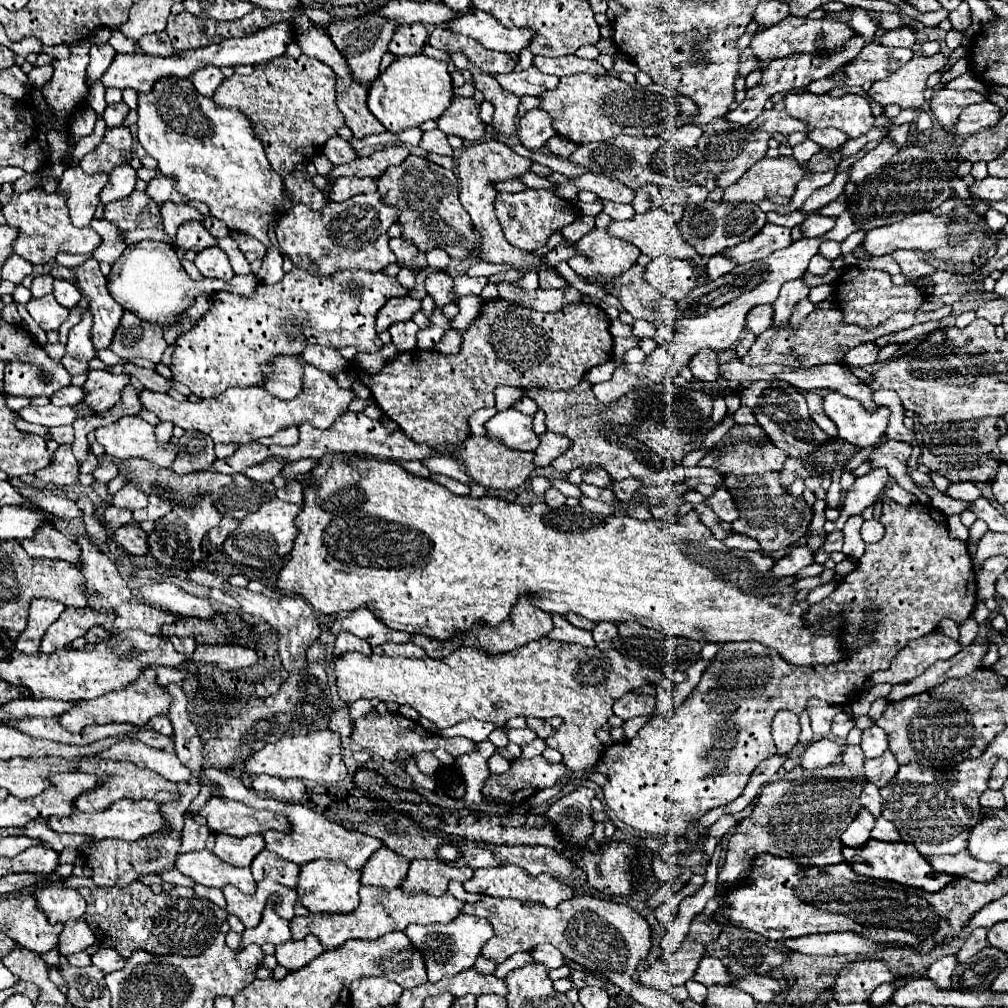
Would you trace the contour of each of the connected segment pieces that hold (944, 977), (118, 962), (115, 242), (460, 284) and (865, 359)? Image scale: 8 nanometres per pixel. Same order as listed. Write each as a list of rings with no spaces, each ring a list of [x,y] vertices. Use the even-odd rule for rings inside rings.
[[[951,954],[951,956],[941,956],[939,960],[935,960],[929,970],[927,970],[927,976],[941,988],[951,988],[951,974],[953,974],[953,968],[957,966],[957,956]]]
[[[101,946],[91,958],[93,958],[93,964],[105,974],[121,970],[121,966],[125,966],[125,958],[121,958],[115,950],[109,950],[107,946]]]
[[[91,220],[91,228],[97,230],[97,234],[103,238],[103,242],[99,244],[99,248],[93,252],[93,258],[97,262],[107,262],[107,264],[115,264],[119,260],[119,256],[123,254],[123,250],[127,248],[123,244],[123,240],[119,238],[119,228],[113,226],[107,220]]]
[[[461,274],[453,280],[453,290],[457,294],[457,300],[463,298],[463,296],[479,296],[483,286],[487,284],[487,278],[481,276],[481,278],[471,278],[467,274]]]
[[[867,342],[867,344],[859,344],[855,346],[853,350],[849,350],[849,354],[845,354],[845,364],[851,368],[851,366],[867,366],[867,364],[873,364],[877,360],[877,344],[873,342]]]

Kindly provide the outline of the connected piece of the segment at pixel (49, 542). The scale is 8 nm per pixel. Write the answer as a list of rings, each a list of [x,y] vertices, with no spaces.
[[[41,524],[33,538],[19,540],[23,550],[33,558],[59,558],[71,564],[79,562],[79,546],[63,536],[57,528]]]

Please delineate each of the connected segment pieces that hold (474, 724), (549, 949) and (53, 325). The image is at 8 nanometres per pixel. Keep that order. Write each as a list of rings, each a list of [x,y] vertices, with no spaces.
[[[467,720],[467,722],[459,722],[445,730],[435,730],[435,734],[439,734],[439,736],[467,736],[475,742],[483,742],[483,740],[487,740],[487,736],[491,734],[493,728],[497,728],[497,726],[479,722],[479,720]]]
[[[541,944],[541,946],[537,946],[535,950],[531,950],[531,956],[533,956],[533,960],[541,960],[549,970],[551,968],[561,968],[563,964],[565,964],[565,958],[563,958],[563,954],[555,948],[555,946],[551,946],[551,944]]]
[[[53,294],[41,296],[41,298],[31,298],[27,304],[27,312],[33,316],[33,320],[45,330],[59,330],[59,326],[69,318],[69,310],[61,306]]]

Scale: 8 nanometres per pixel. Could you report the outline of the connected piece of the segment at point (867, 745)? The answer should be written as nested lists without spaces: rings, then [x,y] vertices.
[[[871,726],[863,730],[863,740],[861,748],[865,752],[865,758],[877,758],[887,750],[887,738],[885,732],[879,726]]]

